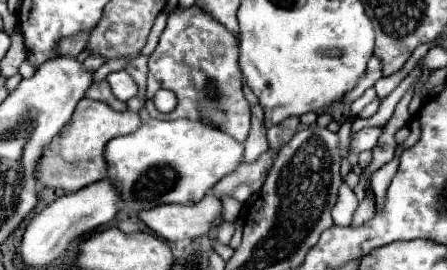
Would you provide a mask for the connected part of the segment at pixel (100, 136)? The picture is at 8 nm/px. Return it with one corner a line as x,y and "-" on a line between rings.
81,99
71,121
63,127
61,135
45,147
45,155
41,155
41,163
37,163
37,181
43,187
63,189
67,193
79,191
95,181
101,181
109,175
109,165
105,159
105,145
113,137
129,135
139,127
139,115
133,111
117,113
109,105
101,101

